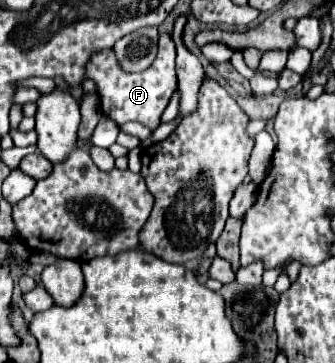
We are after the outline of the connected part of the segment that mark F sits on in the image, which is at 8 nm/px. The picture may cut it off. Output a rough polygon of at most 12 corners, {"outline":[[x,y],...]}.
{"outline":[[159,35],[155,61],[121,69],[113,49],[87,61],[101,111],[117,125],[159,127],[177,89],[175,43]]}

